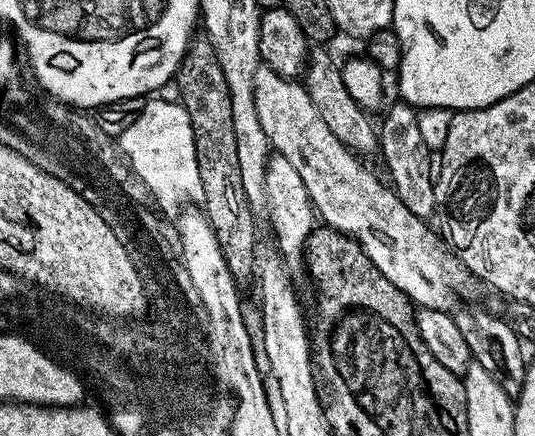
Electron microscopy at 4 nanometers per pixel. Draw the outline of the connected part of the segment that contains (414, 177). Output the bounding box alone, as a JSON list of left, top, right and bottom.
[379,100,438,219]

